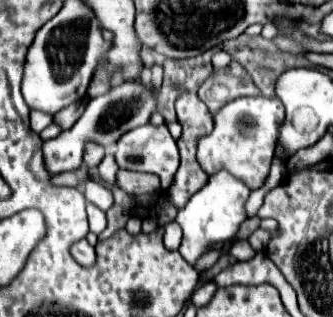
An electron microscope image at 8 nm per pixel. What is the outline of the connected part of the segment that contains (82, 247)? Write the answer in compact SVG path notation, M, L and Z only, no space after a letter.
M79 240L75 246L71 246L71 254L81 266L93 266L95 262L95 248L87 240Z

